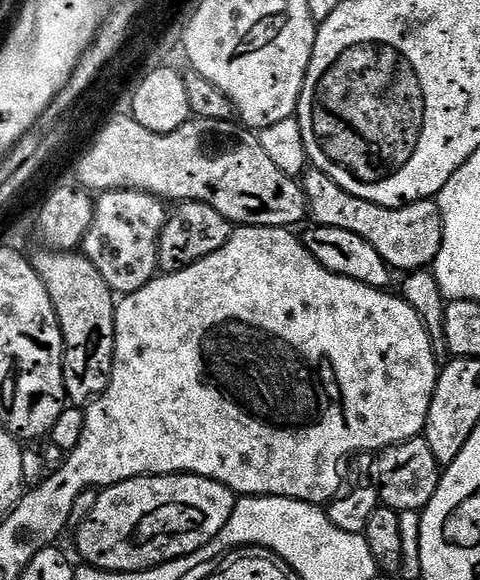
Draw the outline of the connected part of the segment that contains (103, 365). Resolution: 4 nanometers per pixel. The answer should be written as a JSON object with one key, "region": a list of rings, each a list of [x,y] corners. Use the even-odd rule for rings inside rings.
{"region":[[[43,251],[33,261],[51,293],[63,323],[64,334],[72,346],[83,349],[83,397],[90,403],[110,387],[115,367],[115,306],[117,297],[105,283],[101,271],[79,251]]]}

